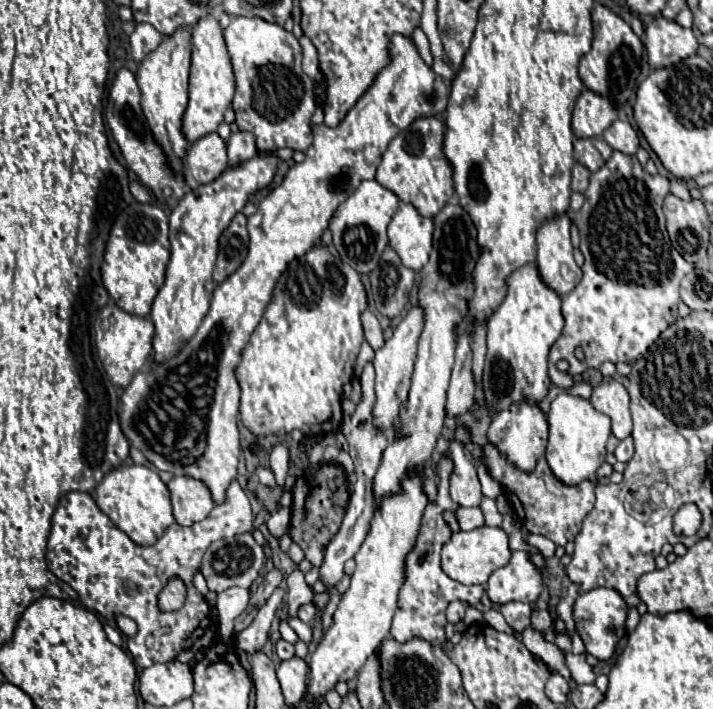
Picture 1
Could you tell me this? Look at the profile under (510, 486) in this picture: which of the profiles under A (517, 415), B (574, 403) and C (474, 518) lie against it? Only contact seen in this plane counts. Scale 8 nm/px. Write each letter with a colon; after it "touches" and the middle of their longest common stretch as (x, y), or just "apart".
A: touches (512, 463)
B: touches (558, 478)
C: apart

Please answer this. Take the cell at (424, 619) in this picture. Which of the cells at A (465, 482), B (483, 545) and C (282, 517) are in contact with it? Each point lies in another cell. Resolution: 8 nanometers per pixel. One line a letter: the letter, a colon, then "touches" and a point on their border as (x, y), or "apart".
A: touches (449, 484)
B: touches (450, 576)
C: apart

